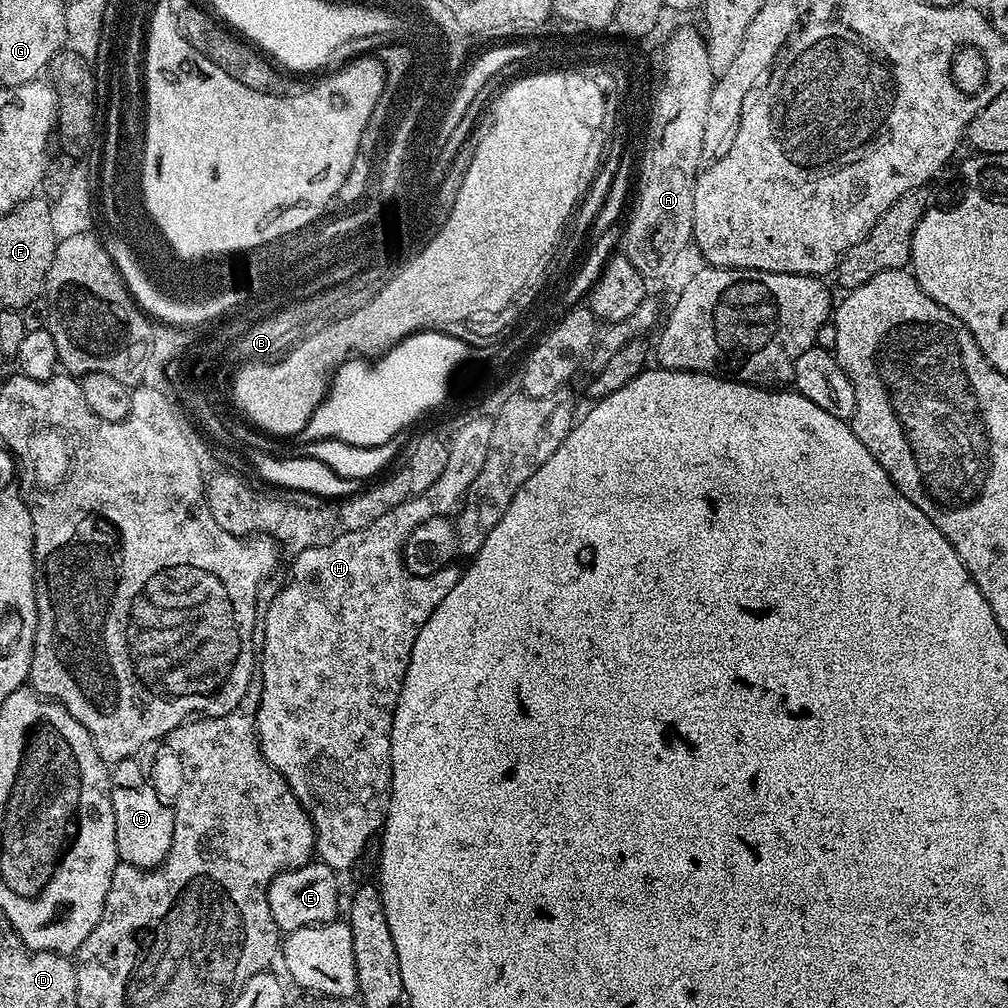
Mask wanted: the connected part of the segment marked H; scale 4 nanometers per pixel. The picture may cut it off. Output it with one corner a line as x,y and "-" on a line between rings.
482,415
479,423
468,424
467,428
462,428
459,436
456,437
454,445
448,450
449,458
446,461
446,468
439,475
429,489
426,489
420,496
410,497
394,510
386,510
382,518
370,522
370,526
362,526
362,530
354,530
350,534
342,534
342,538
334,538
326,546
315,544
313,548
307,548
295,553
292,564
292,577
285,582
271,600
267,601
262,615
266,618
266,642
258,652
258,676
261,686
264,687
260,695
260,709
256,711
256,735
260,738
260,749
270,766
286,778
290,790
299,798
300,805
309,816
312,817
312,825
316,827
316,850
315,855
323,863
329,864
332,868
343,870
348,868
364,852
364,847
368,844
368,839
384,827
384,815
388,812
388,799
392,793
392,763
390,762
390,730
394,722
394,710
398,706
398,698
402,690
402,682
406,678
406,666
410,662
410,650
414,650
414,638
418,638
418,630
426,626
426,618
434,614
438,602
454,590
454,586
460,581
461,569
456,566
449,566
438,570
429,576
416,576
409,568
404,567
404,543
410,538
410,534
422,522
426,522
434,516
449,517
463,505
470,486
474,482
474,477
478,468
482,468
484,451
490,448
490,434
492,433
492,420
487,415

